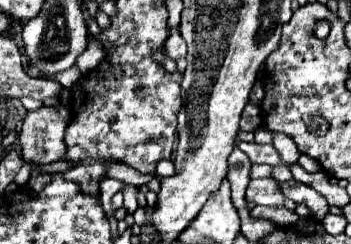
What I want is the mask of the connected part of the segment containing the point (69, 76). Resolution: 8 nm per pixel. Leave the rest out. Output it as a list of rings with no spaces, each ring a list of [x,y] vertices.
[[[76,65],[72,66],[72,68],[69,68],[68,70],[55,74],[54,76],[38,75],[40,78],[56,80],[57,82],[60,82],[64,88],[68,89],[70,89],[81,78],[81,76],[82,73]]]

